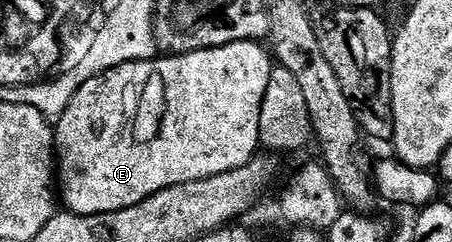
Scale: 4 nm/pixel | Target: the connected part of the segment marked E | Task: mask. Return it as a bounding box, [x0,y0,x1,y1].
[55,41,275,216]

